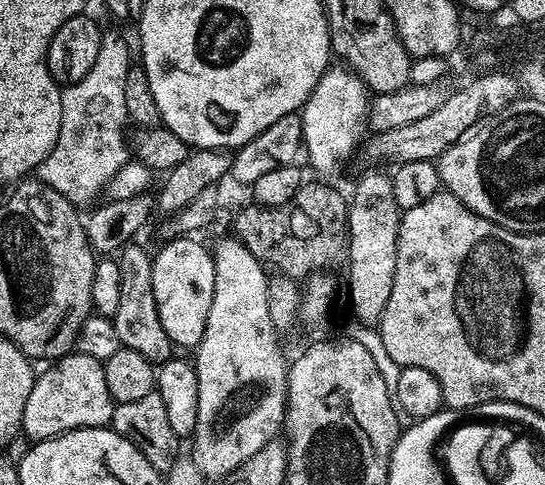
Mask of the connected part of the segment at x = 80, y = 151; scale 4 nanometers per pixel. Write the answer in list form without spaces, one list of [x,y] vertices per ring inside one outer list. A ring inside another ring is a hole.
[[[104,32],[101,39],[101,51],[97,51],[97,63],[89,67],[89,75],[77,83],[66,86],[61,92],[61,131],[57,135],[57,143],[53,151],[39,165],[38,180],[61,191],[65,199],[69,199],[77,207],[90,206],[99,192],[108,188],[111,180],[129,160],[127,154],[127,133],[129,120],[125,109],[125,81],[127,70],[132,67],[131,49],[127,41],[119,33]]]

